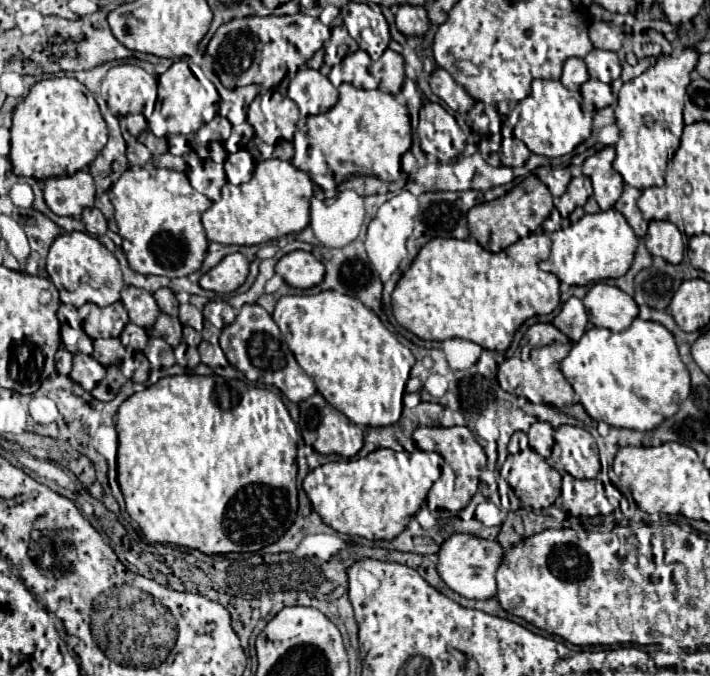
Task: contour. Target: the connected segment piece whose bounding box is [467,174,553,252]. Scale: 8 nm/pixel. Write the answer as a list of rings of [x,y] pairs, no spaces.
[[[529,174],[525,180],[521,180],[511,192],[507,192],[503,198],[491,200],[491,202],[483,202],[479,206],[473,206],[467,212],[467,220],[469,220],[469,232],[471,236],[489,252],[501,252],[505,248],[509,248],[517,238],[525,237],[535,232],[541,222],[549,216],[549,212],[553,210],[553,196],[547,190],[547,186],[533,174]]]

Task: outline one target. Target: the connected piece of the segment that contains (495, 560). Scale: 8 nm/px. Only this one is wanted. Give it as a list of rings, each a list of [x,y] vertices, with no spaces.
[[[453,534],[439,550],[437,572],[443,582],[463,598],[489,600],[497,594],[495,572],[503,560],[503,548],[499,542],[489,542],[471,534]]]

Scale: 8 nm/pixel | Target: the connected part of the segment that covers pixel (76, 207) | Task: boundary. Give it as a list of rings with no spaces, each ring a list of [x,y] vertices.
[[[87,170],[65,178],[45,180],[45,202],[57,216],[81,218],[83,208],[95,204],[95,184]]]

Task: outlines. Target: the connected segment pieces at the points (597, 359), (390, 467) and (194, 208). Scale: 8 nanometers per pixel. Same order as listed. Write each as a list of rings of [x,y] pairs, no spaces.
[[[635,318],[627,330],[617,332],[617,334],[607,328],[587,330],[581,336],[581,340],[573,344],[569,356],[561,360],[561,372],[567,378],[567,382],[573,386],[579,404],[585,408],[585,412],[593,420],[597,422],[603,420],[609,426],[629,428],[629,430],[639,430],[639,432],[653,430],[665,418],[673,416],[679,410],[681,402],[691,392],[689,372],[679,358],[673,334],[665,326],[657,322],[647,322],[641,318]]]
[[[375,450],[365,458],[340,459],[334,462],[327,462],[311,470],[305,480],[303,480],[303,490],[307,492],[313,510],[321,516],[321,520],[331,526],[333,530],[341,534],[351,534],[351,536],[363,536],[369,540],[393,540],[399,536],[413,514],[419,510],[423,504],[429,488],[433,482],[439,478],[439,468],[441,468],[441,456],[435,452],[423,452],[416,450],[409,453],[405,450],[393,452],[393,450]]]
[[[153,164],[131,166],[123,174],[123,178],[119,178],[119,182],[109,190],[109,196],[115,206],[115,220],[119,226],[119,236],[123,238],[121,248],[129,260],[129,266],[135,272],[175,278],[175,276],[187,276],[201,268],[205,252],[207,252],[207,244],[209,244],[205,236],[205,228],[201,224],[201,214],[211,206],[211,200],[191,190],[191,184],[187,182],[187,176],[183,172],[155,168]]]

